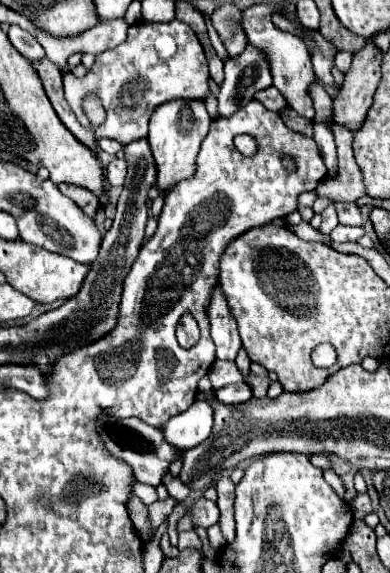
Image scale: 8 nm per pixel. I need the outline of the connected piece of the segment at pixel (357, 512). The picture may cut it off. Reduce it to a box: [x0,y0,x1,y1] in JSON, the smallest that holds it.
[352,495,374,519]

